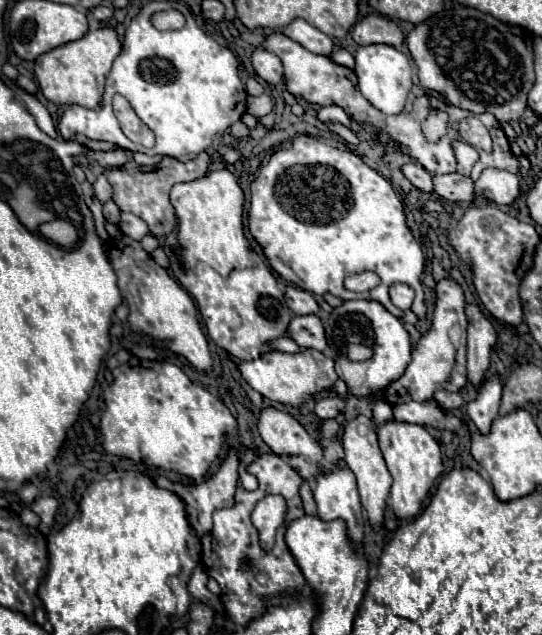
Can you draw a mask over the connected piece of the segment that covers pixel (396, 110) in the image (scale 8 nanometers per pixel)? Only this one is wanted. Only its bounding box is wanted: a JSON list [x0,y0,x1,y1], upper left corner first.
[354,44,412,114]

